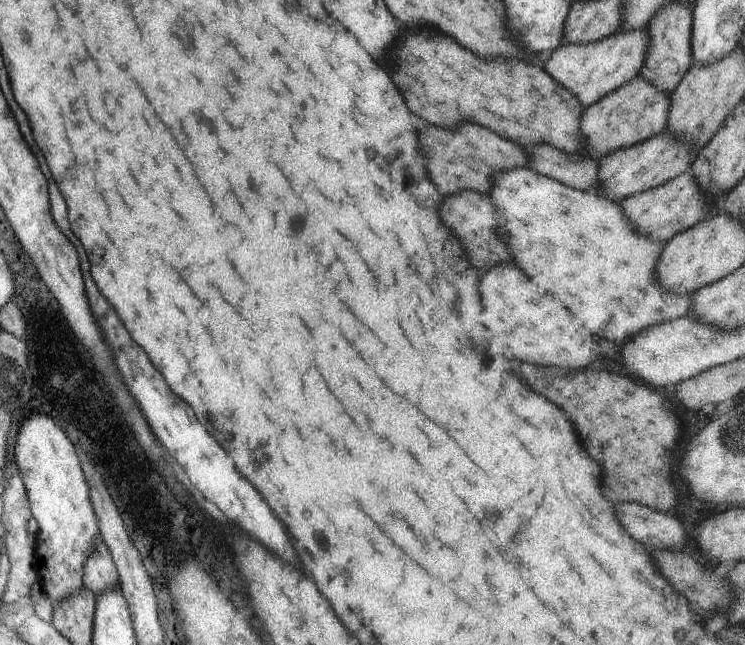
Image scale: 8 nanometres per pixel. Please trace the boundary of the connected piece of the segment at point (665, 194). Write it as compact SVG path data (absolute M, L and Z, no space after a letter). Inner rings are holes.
M685 171L656 187L626 196L617 203L633 231L663 245L674 234L693 226L715 208L715 202L702 194L690 171Z

